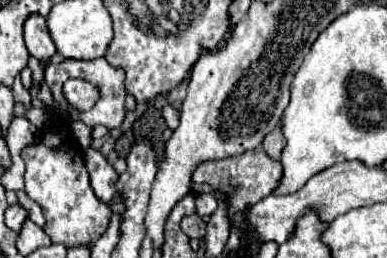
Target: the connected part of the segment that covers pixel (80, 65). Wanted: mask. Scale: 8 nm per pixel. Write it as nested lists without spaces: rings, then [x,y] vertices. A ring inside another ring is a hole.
[[[105,58],[99,60],[65,60],[61,64],[45,64],[45,82],[49,84],[55,102],[61,108],[69,108],[61,88],[69,78],[83,78],[91,84],[95,84],[101,90],[101,102],[97,102],[89,112],[79,112],[75,108],[71,108],[71,120],[95,120],[95,124],[105,124],[107,128],[119,128],[125,116],[125,86],[123,86],[123,72],[119,72],[119,68],[111,68],[107,64]]]

